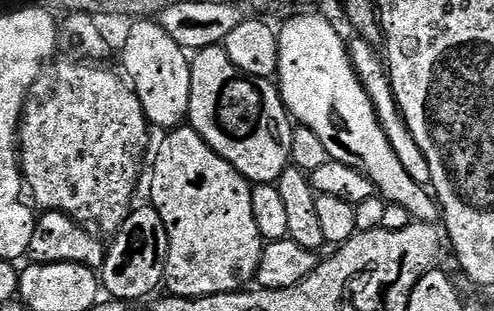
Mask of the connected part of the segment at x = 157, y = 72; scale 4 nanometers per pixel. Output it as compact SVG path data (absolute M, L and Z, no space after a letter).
M144 17L139 21L133 22L132 27L128 31L128 36L124 39L124 67L123 70L126 72L127 78L130 80L133 87L136 88L136 96L138 101L142 101L142 109L146 113L149 124L153 128L164 127L163 129L175 129L185 122L188 118L188 106L190 105L190 73L192 72L192 65L190 62L190 55L185 48L178 45L178 41L174 41L174 37L170 37L170 33L166 33L166 29L159 21L153 21L151 18Z

